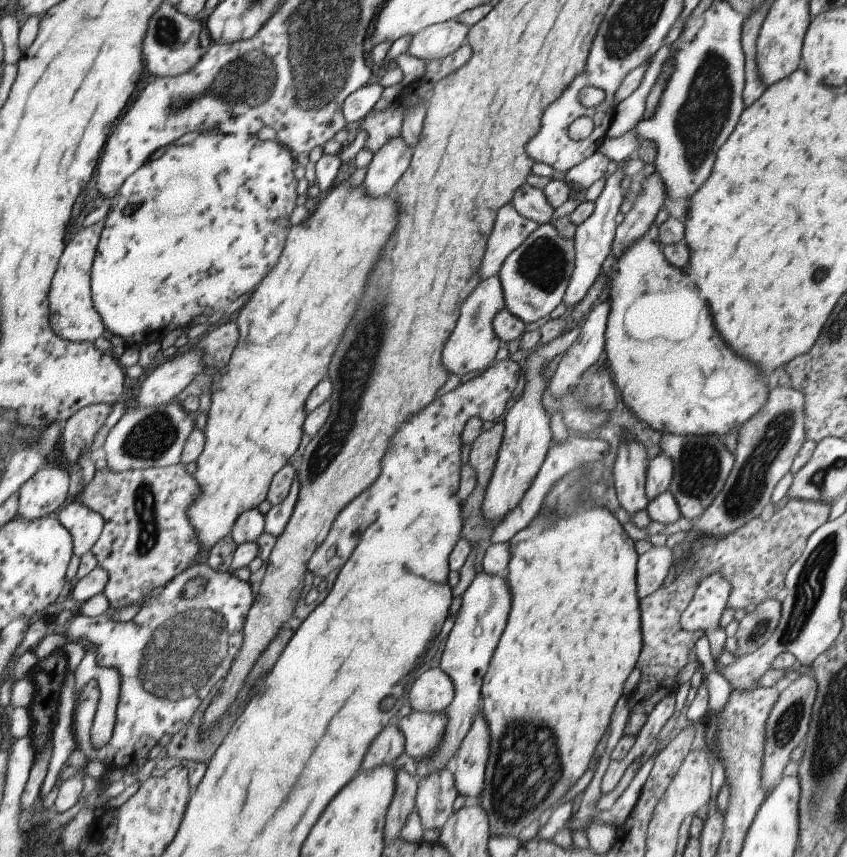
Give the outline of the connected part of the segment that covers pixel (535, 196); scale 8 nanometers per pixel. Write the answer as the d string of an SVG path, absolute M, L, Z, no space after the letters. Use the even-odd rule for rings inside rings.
M523 184L517 188L511 196L511 206L519 216L525 217L525 220L531 220L535 224L547 224L551 222L553 208L547 204L542 190Z

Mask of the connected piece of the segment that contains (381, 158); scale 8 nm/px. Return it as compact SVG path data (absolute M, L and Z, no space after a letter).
M397 136L372 153L362 180L363 192L369 198L381 198L383 194L392 192L397 179L409 166L413 147Z

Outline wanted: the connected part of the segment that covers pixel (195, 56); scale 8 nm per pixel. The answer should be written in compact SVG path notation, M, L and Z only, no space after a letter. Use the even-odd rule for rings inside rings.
M161 2L157 12L149 18L147 32L143 36L143 46L141 46L141 56L145 62L145 68L149 74L155 74L156 77L179 76L185 74L189 68L193 68L199 60L200 45L197 40L197 34L201 30L201 25L196 19L191 19L181 13L167 2Z

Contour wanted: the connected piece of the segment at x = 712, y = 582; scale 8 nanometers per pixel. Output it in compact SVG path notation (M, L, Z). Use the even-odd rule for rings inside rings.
M713 572L705 576L693 590L693 598L683 610L679 625L686 632L703 632L713 659L723 652L724 628L717 626L729 596L729 580Z

